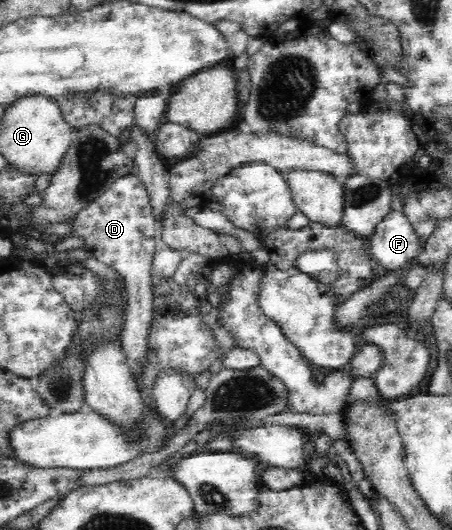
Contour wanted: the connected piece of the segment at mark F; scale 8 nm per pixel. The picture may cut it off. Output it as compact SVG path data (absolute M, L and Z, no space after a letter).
M392 210L369 237L367 252L388 271L399 271L418 262L426 240L404 211Z

